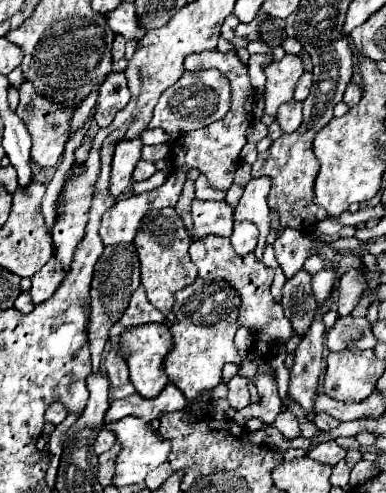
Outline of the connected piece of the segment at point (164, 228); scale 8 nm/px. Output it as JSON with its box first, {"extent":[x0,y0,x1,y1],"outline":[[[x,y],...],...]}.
{"extent":[134,207,198,321],"outline":[[[172,207],[164,209],[150,209],[146,217],[142,219],[142,227],[134,237],[134,247],[138,251],[140,259],[140,279],[146,289],[146,295],[150,303],[160,309],[168,321],[174,319],[172,313],[172,303],[174,303],[174,293],[184,289],[188,283],[192,283],[198,275],[196,265],[188,257],[188,247],[192,239],[182,223],[182,219],[176,215]]]}

